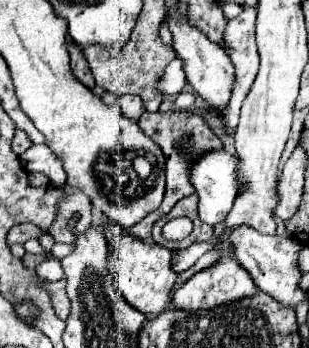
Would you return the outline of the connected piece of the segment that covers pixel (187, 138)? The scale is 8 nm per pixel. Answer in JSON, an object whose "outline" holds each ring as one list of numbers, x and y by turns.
{"outline":[[145,112,141,118,139,118,139,126,141,130,155,142,159,144,159,148,163,150,165,154,165,160,167,160,167,192,165,192,165,202,153,212,149,214,149,218,143,218,137,226,133,226,129,230,129,234,133,238,141,238,141,242,149,242,149,244,157,244,153,238,151,238,151,228,153,224,163,218,165,214,169,214,169,210,185,196,191,196,195,190,193,186,189,186,189,162,193,162,193,158,197,154,201,154,201,150,213,150,213,146,221,146,221,140,211,132,211,128,203,122,203,118,191,114,191,112,167,112,167,114,151,114,151,112]]}

